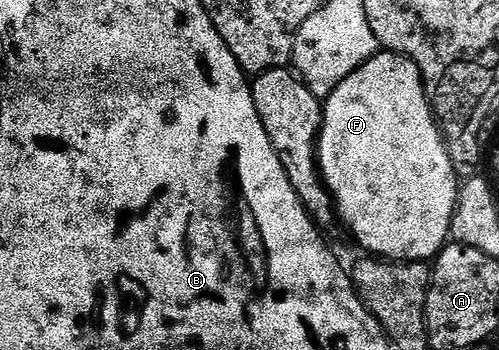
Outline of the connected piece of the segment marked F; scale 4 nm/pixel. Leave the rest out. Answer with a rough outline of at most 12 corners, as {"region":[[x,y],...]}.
{"region":[[377,52],[318,161],[369,255],[428,262],[461,183],[420,69]]}

